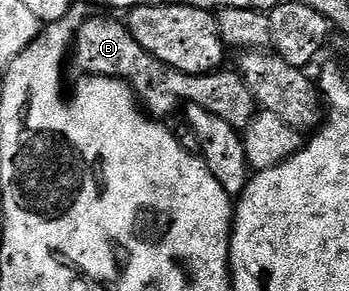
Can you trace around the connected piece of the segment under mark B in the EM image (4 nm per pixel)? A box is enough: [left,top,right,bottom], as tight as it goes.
[71,18,259,129]

